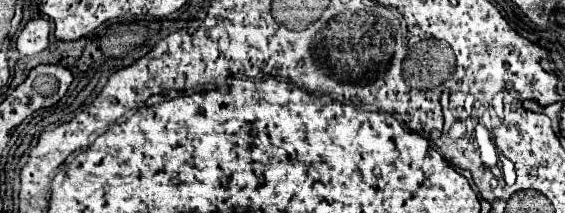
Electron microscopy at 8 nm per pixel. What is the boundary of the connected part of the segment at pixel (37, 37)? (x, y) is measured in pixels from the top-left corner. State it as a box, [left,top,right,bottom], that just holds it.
[17,18,51,56]

